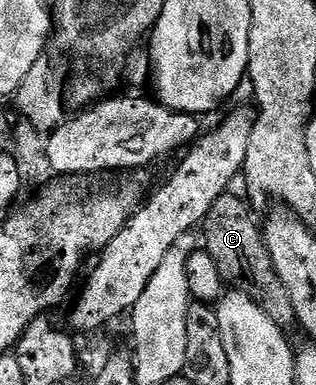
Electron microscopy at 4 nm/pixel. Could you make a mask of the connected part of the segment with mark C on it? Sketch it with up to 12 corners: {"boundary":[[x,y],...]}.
{"boundary":[[228,191],[201,224],[224,282],[280,327],[293,299],[260,222]]}

